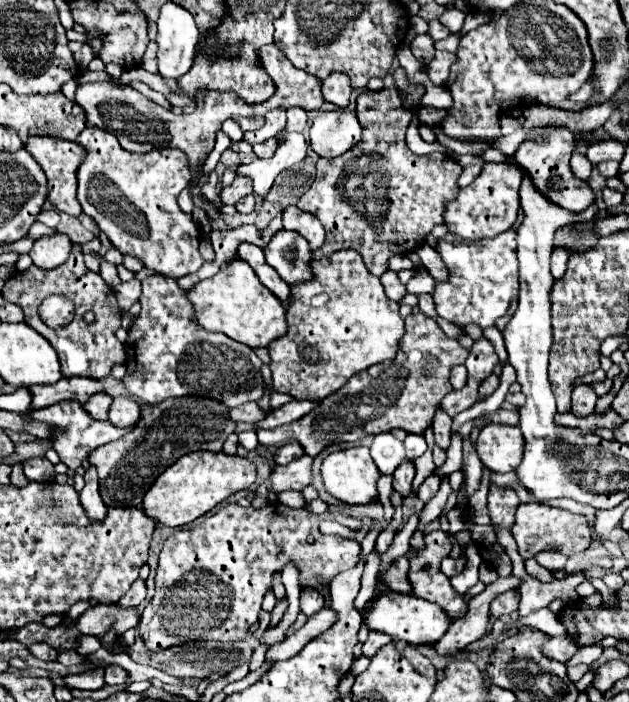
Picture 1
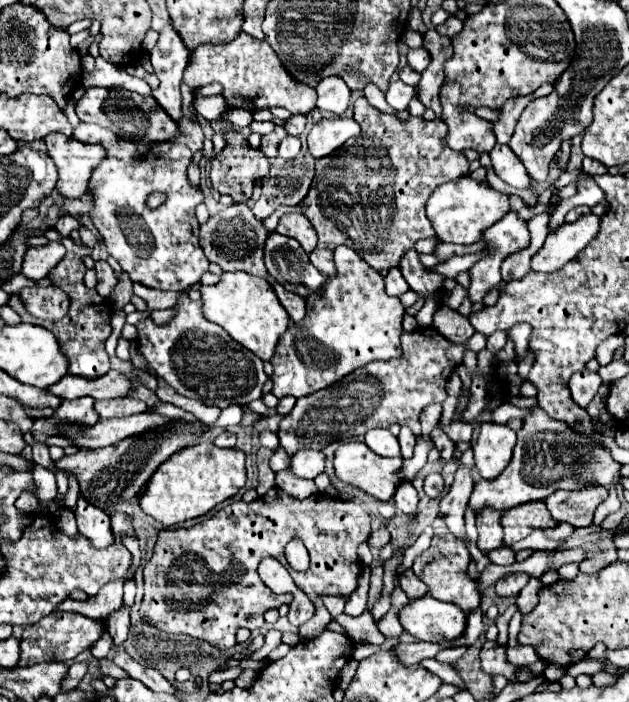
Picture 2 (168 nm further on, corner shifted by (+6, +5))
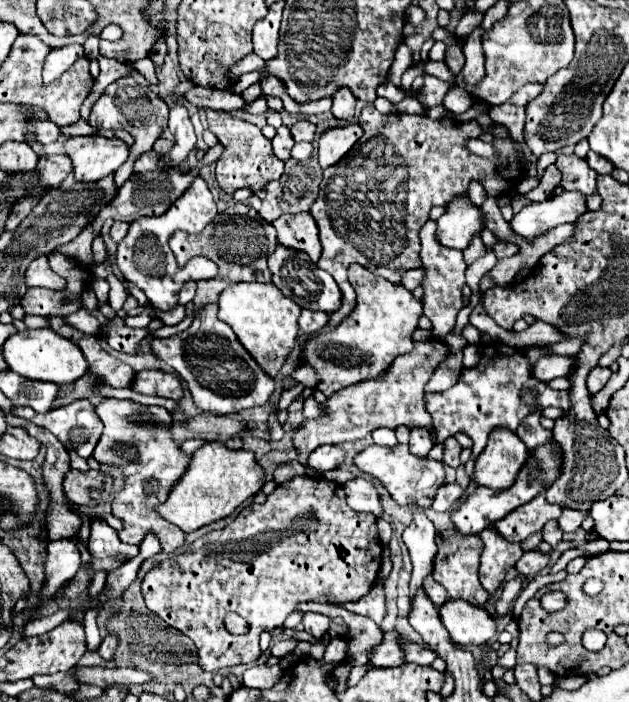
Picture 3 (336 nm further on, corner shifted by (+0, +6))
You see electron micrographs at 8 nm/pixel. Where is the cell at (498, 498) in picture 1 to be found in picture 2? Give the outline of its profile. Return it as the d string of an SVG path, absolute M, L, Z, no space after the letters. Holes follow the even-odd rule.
M480 509L480 513L476 513L476 527L480 533L476 545L482 551L496 549L502 545L504 529L500 525L500 517L502 513L496 513L496 509Z

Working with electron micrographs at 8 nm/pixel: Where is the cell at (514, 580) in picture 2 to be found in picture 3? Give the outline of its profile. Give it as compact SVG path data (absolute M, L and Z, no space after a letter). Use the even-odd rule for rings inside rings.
M530 550L530 552L524 552L524 556L518 560L516 570L522 576L534 576L534 574L542 572L548 566L548 562L550 562L548 554L542 554L538 550Z

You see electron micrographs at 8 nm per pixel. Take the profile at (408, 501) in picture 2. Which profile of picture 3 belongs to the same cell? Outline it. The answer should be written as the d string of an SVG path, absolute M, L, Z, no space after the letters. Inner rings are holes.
M416 510L412 524L404 530L404 544L410 552L414 570L412 570L412 588L420 588L424 578L432 572L434 568L434 556L438 552L436 548L436 530L434 524L426 518L422 510Z

